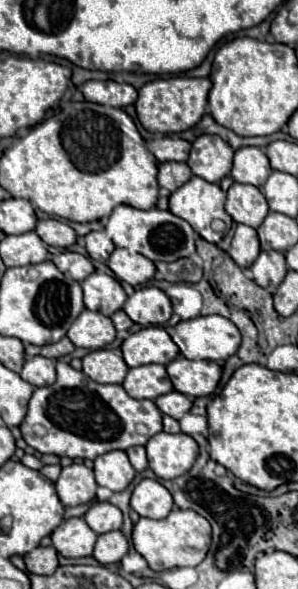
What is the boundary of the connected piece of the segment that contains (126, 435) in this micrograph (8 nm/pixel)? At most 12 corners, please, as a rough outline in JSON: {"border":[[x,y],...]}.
{"border":[[67,362],[19,424],[41,454],[97,458],[163,430],[153,400]]}

